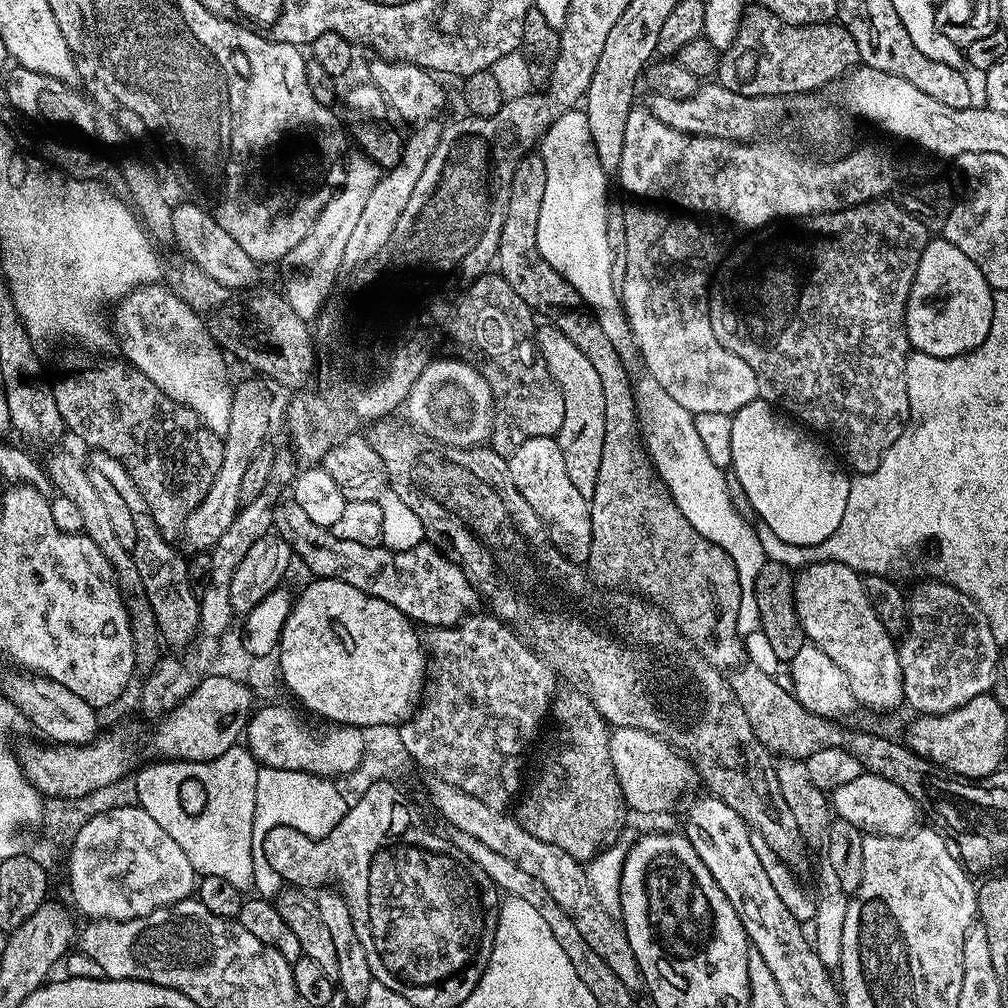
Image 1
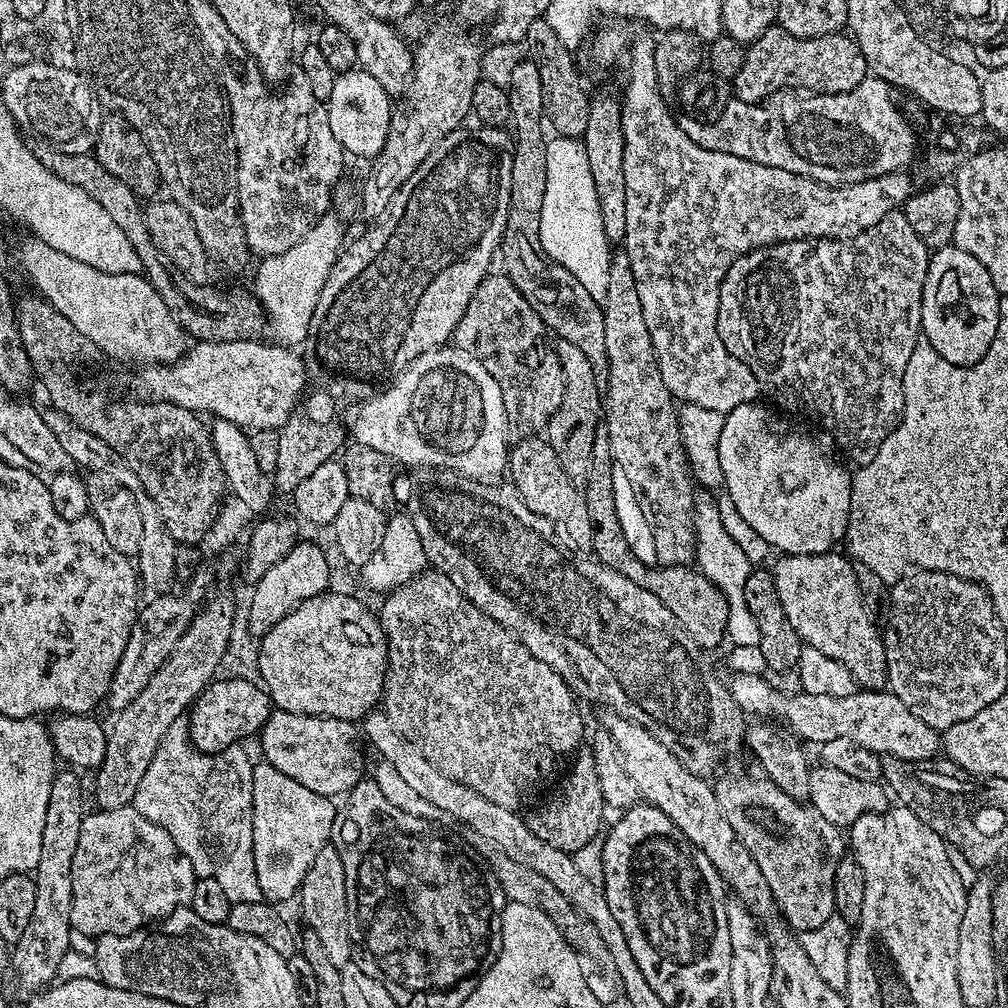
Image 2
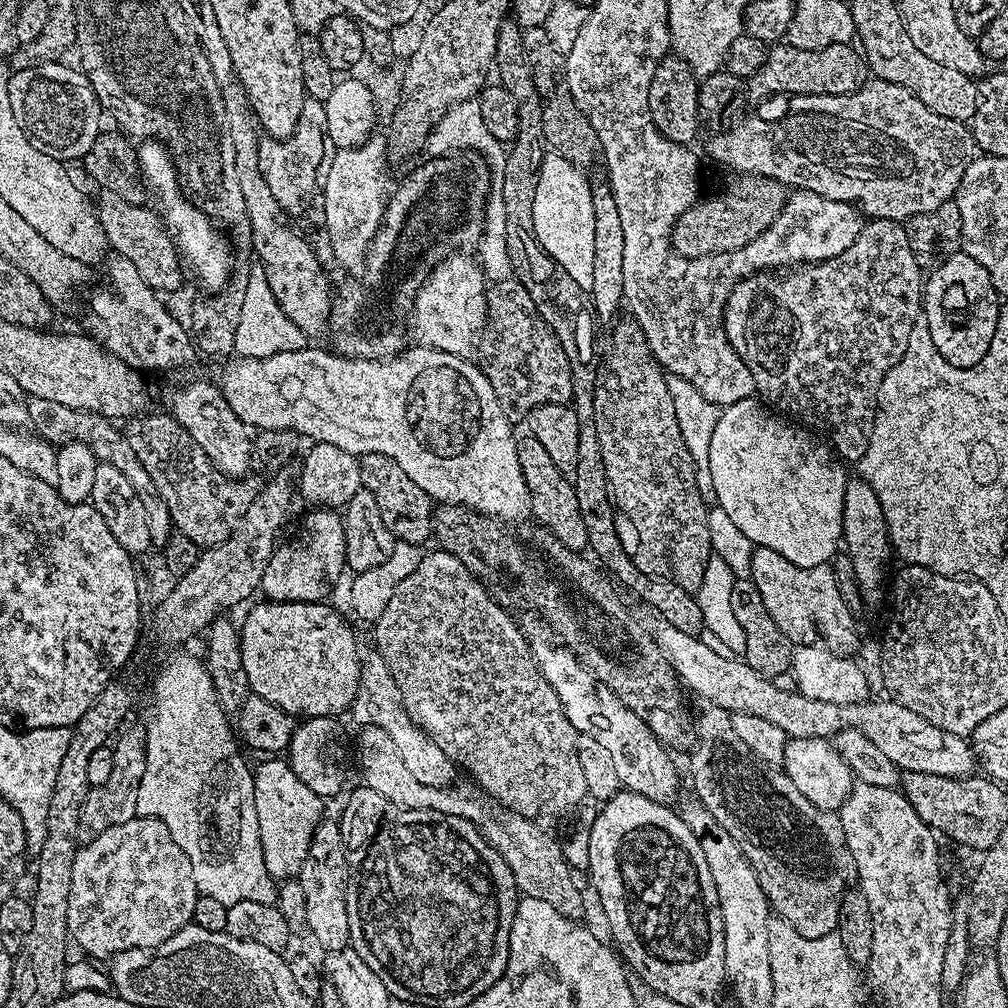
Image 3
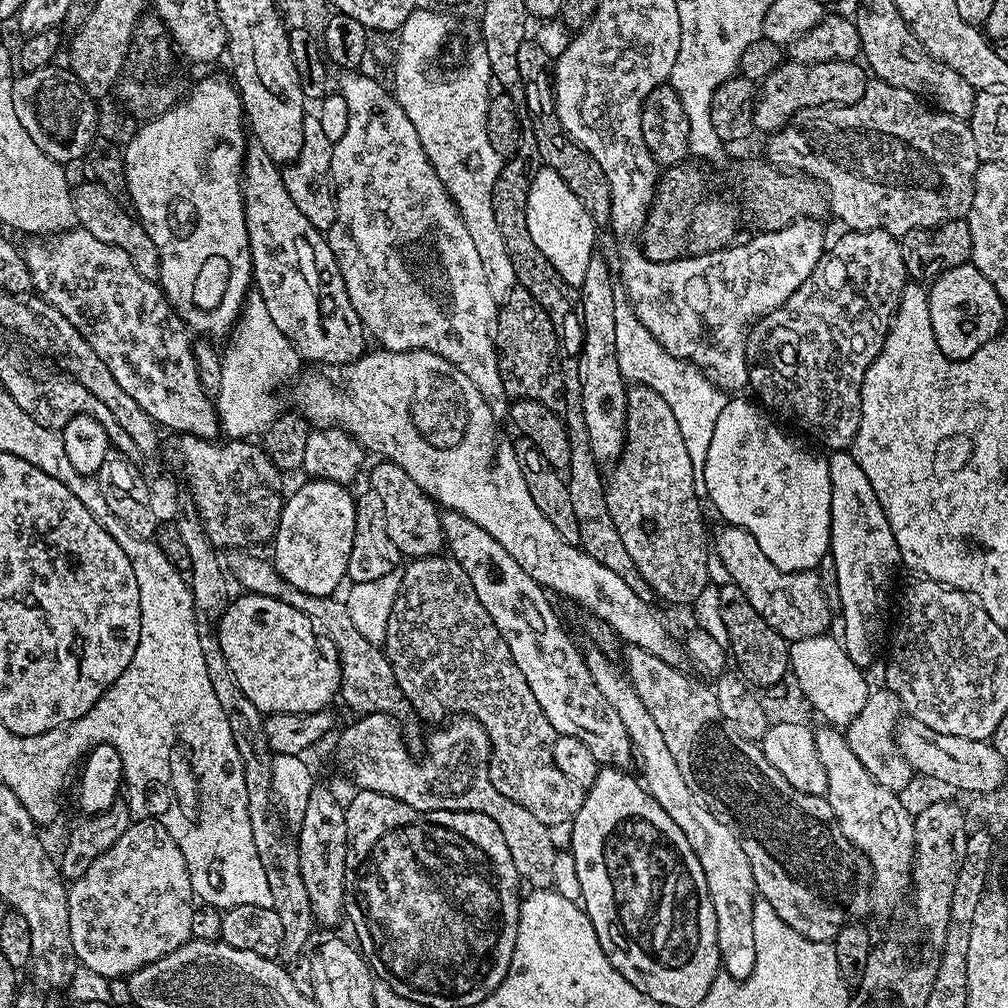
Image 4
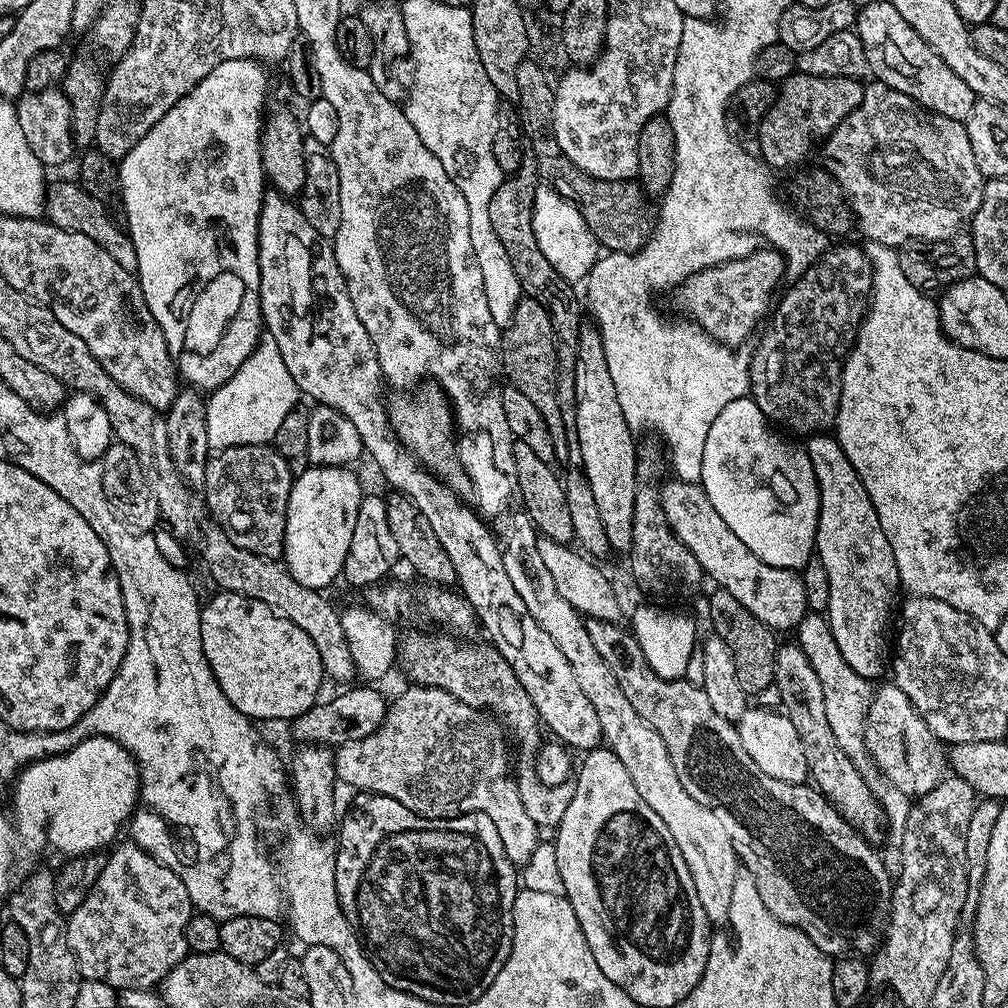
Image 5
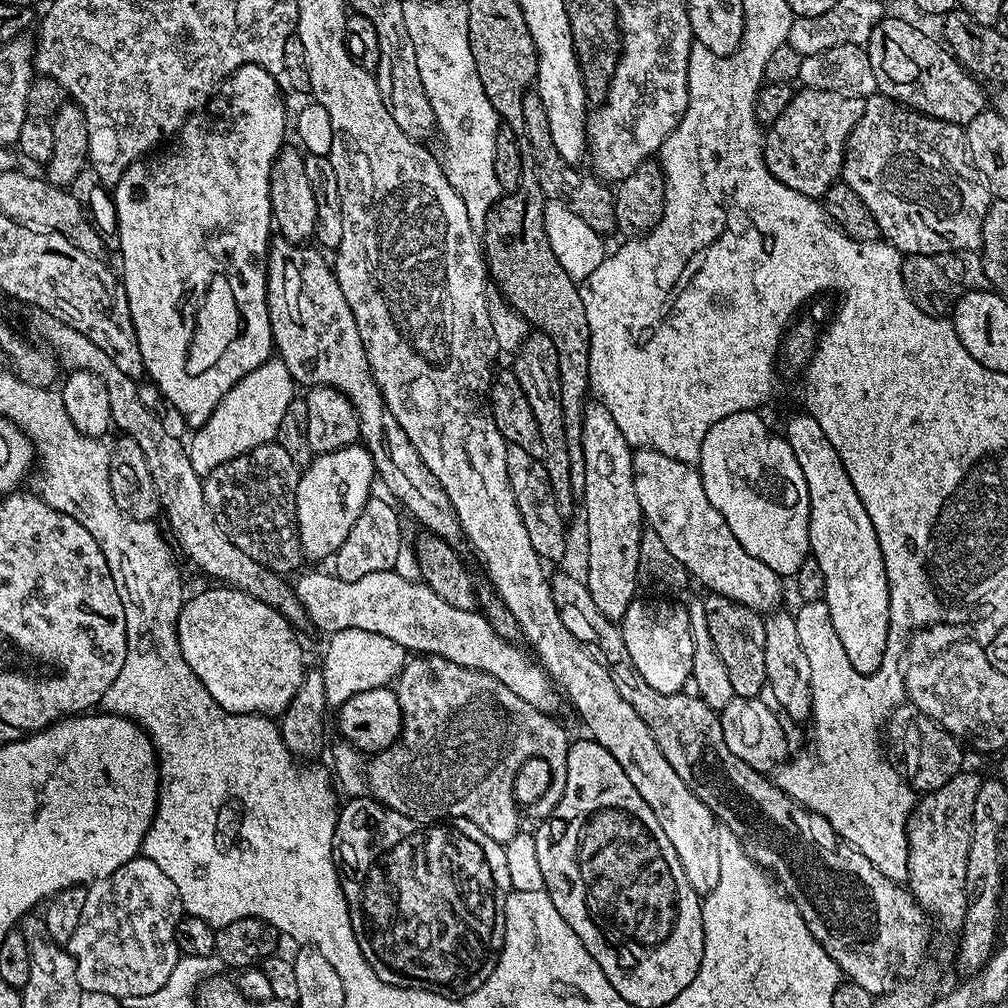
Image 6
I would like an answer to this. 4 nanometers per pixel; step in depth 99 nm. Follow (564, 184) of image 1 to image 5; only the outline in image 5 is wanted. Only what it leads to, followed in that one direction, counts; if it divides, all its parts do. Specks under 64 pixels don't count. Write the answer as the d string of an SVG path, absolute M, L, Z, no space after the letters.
M547 182L541 183L534 194L532 221L534 238L538 238L538 250L546 254L546 262L550 262L554 270L558 270L561 278L569 282L584 280L587 276L589 279L598 259L598 245L594 234L586 226L580 211Z

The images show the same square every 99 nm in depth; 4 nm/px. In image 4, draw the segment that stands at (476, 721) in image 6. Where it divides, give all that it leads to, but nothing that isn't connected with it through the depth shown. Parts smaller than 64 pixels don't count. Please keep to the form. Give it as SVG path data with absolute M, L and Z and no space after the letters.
M387 712L365 713L356 718L356 722L346 727L336 742L336 758L342 769L358 784L361 791L386 794L396 801L413 806L419 812L481 812L494 822L498 822L498 830L502 830L502 838L506 838L506 846L510 846L510 858L514 858L514 866L518 870L521 881L532 883L536 890L544 890L553 883L552 867L558 853L558 846L552 841L550 828L538 822L530 811L516 805L510 798L503 797L494 788L488 773L488 762L491 758L491 740L487 731L472 716L458 714L451 717L444 725L437 727L428 740L426 754L416 759L411 756L400 728L397 717Z

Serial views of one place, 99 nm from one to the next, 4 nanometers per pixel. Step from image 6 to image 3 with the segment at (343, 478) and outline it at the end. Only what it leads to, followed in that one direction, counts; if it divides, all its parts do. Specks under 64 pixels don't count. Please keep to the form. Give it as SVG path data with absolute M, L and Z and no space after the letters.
M316 508L304 520L304 529L293 538L289 544L281 543L272 553L266 566L266 574L262 574L260 588L267 599L272 602L302 602L315 604L329 599L332 587L340 580L340 575L346 572L346 538L344 537L344 521L339 511L330 508Z

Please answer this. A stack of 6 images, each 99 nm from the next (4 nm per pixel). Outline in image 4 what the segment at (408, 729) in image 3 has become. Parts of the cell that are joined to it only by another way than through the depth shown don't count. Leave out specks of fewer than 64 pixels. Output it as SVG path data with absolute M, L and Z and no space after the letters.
M232 550L226 556L226 568L231 579L241 584L245 593L254 596L269 596L278 598L294 610L302 610L312 619L313 624L326 637L327 643L336 649L336 654L340 658L340 690L339 699L345 700L356 714L371 712L387 712L391 714L401 714L409 711L410 705L404 698L398 682L395 681L394 670L390 666L383 647L372 644L354 626L350 618L350 610L343 599L336 600L335 595L315 596L306 594L294 586L290 586L278 574L275 563L271 559L263 560L260 556L251 556L248 550Z

